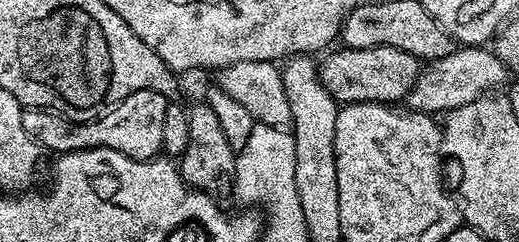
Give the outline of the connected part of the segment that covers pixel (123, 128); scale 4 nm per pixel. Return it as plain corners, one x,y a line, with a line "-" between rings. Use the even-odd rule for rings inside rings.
133,91
121,103
112,105
106,113
93,121
73,122
62,117
60,113
52,113
46,109
23,109
24,129
31,138
40,143
44,150
52,149
52,154
72,153
75,149
112,149
121,151
121,155
129,155
138,161
149,161
152,157
160,156
163,144
161,143
161,123
165,123
165,111
169,104
168,98
157,91

